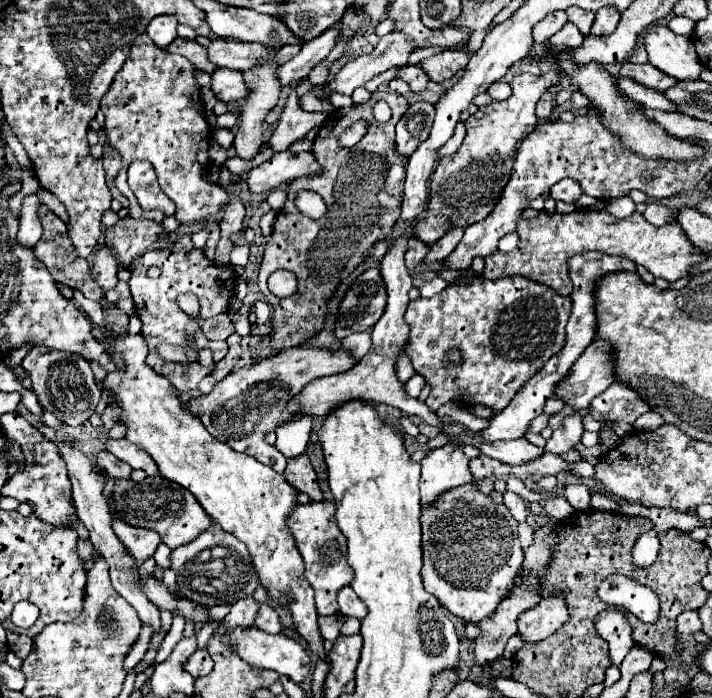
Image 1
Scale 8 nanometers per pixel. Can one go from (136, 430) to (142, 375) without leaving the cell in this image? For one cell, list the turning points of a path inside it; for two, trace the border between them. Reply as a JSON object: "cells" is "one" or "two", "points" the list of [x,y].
{"cells":"one","points":[[146,403]]}

